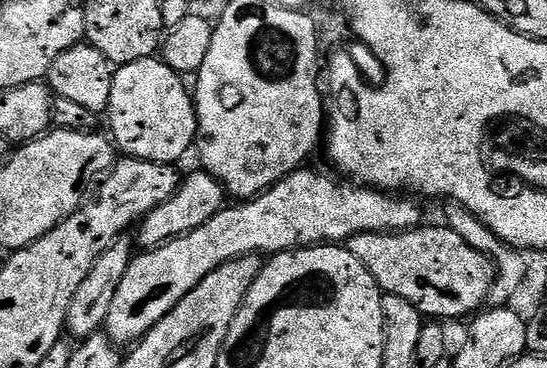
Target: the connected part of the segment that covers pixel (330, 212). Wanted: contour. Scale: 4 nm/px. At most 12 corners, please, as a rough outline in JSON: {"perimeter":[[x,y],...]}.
{"perimeter":[[303,166],[131,259],[105,335],[141,340],[229,260],[423,223]]}

